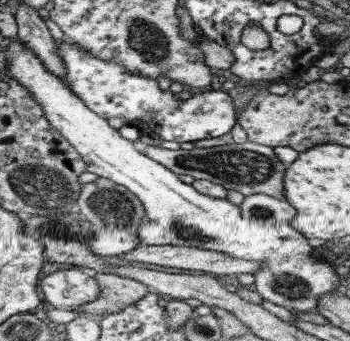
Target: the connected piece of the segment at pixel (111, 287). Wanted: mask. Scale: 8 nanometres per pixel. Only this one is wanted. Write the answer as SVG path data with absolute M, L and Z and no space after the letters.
M97 273L94 277L100 286L97 300L73 308L73 310L82 312L83 315L94 318L102 318L119 312L122 308L135 304L151 292L151 288L146 284L121 275Z

